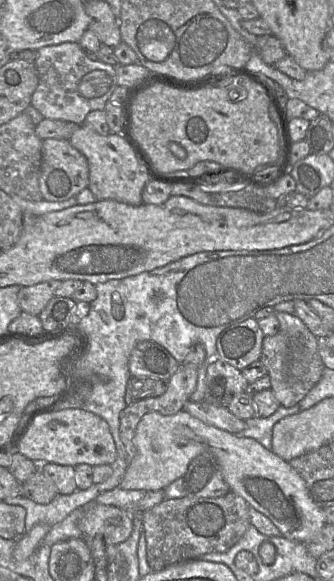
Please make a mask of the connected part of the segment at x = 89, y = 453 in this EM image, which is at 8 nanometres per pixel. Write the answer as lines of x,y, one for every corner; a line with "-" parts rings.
82,408
56,410
38,416
20,442
18,451
28,459
42,463
75,467
78,464
112,465
117,449
108,423

